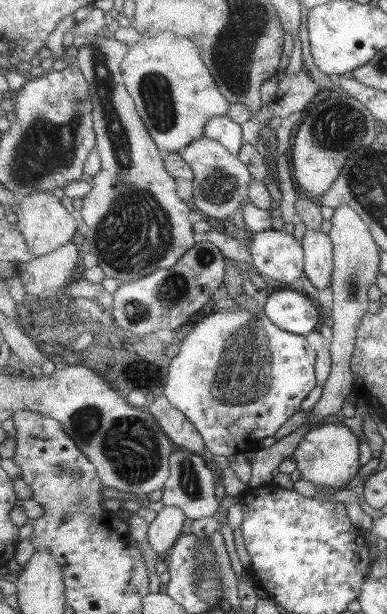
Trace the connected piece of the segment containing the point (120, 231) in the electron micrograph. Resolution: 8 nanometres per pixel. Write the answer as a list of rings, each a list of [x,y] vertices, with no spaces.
[[[104,32],[94,35],[94,40],[92,42],[85,43],[78,48],[78,54],[76,56],[77,64],[84,73],[86,80],[89,82],[92,102],[94,104],[93,120],[97,135],[96,149],[100,153],[102,159],[102,170],[93,177],[93,182],[95,184],[94,188],[88,193],[86,198],[83,198],[84,210],[82,212],[82,220],[89,228],[85,236],[86,248],[97,256],[98,264],[104,269],[106,276],[114,278],[118,284],[142,280],[142,278],[154,274],[154,272],[160,268],[172,268],[176,266],[176,263],[180,262],[180,259],[183,258],[191,248],[194,248],[197,245],[197,242],[194,242],[194,226],[192,226],[192,222],[188,220],[188,212],[190,212],[191,209],[188,208],[186,202],[178,196],[178,192],[176,192],[176,180],[174,180],[174,178],[170,176],[170,172],[166,170],[166,166],[164,166],[164,162],[162,161],[162,158],[160,158],[161,152],[158,151],[156,142],[154,142],[152,136],[150,136],[148,127],[140,116],[136,102],[125,84],[121,66],[124,59],[126,59],[126,55],[128,55],[128,51],[129,46],[124,43],[124,41],[113,38],[112,35]]]

